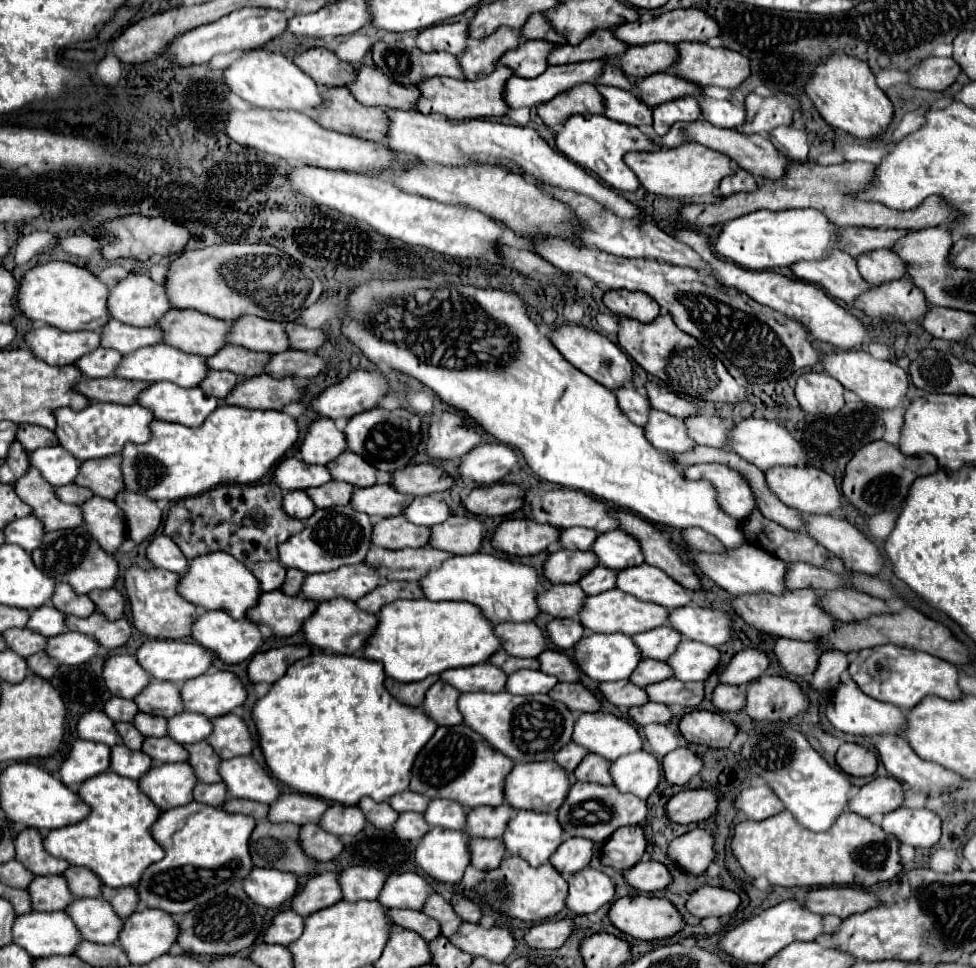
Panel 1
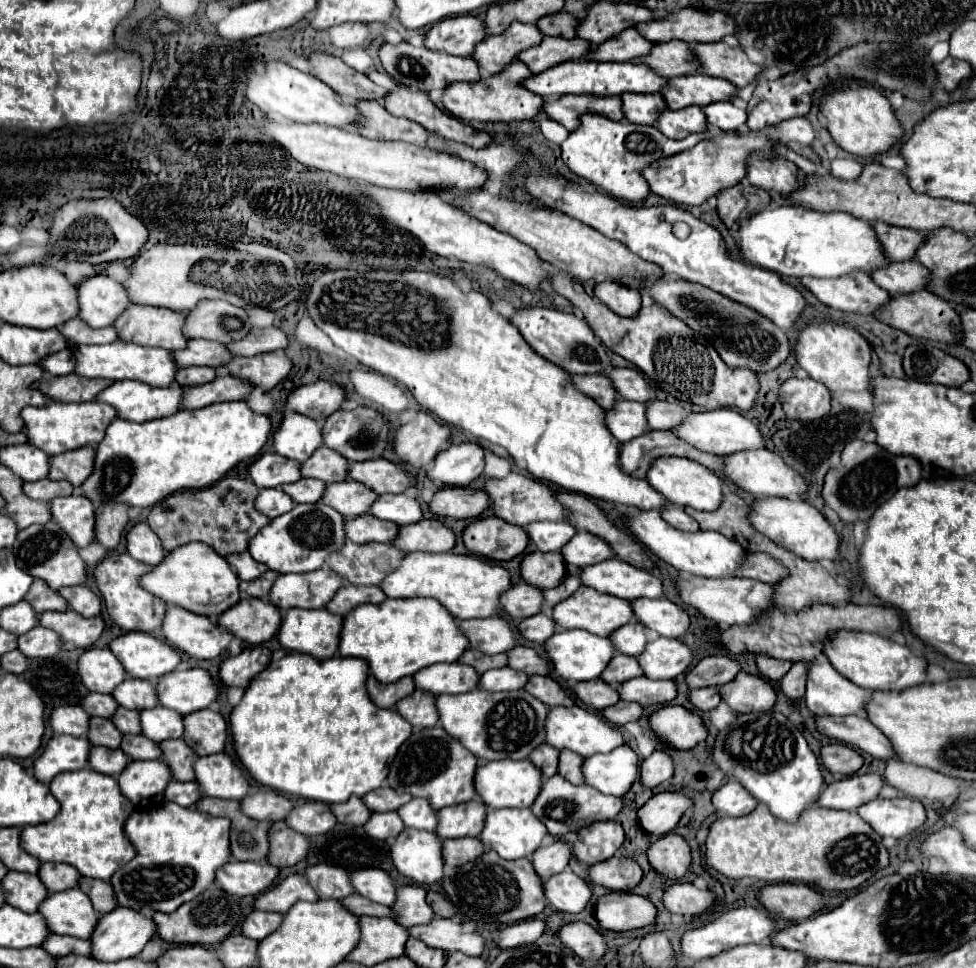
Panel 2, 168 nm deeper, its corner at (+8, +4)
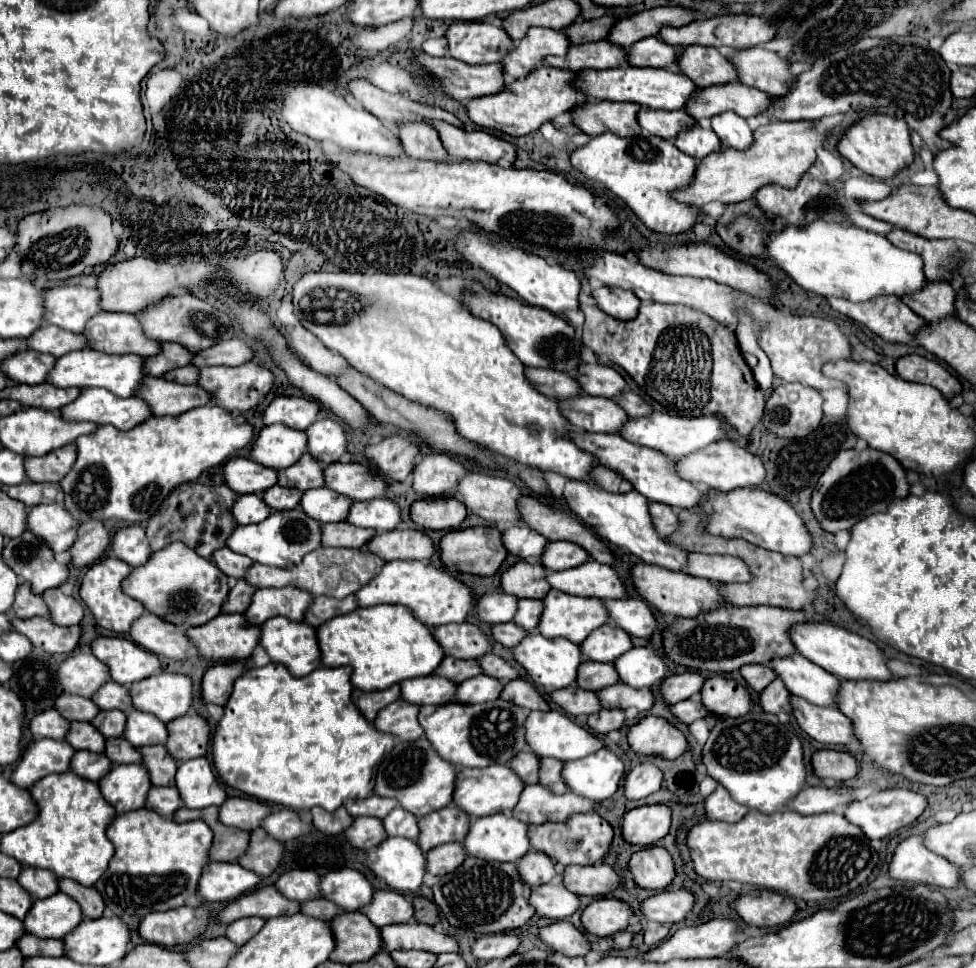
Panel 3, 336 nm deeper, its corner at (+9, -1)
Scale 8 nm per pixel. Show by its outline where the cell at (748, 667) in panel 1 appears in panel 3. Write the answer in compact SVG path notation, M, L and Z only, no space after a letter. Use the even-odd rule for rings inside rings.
M684 672L684 674L674 674L662 680L662 694L668 704L676 704L680 700L686 700L694 694L698 694L704 686L706 678L700 672Z

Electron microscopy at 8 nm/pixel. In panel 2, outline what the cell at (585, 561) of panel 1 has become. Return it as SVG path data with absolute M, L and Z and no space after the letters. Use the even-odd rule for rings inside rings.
M535 551L523 557L519 573L525 583L537 589L551 589L551 587L557 587L565 579L567 569L565 569L565 561L561 553Z

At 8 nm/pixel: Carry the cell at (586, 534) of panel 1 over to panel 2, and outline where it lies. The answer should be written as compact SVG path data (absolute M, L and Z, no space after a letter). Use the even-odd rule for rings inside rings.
M541 521L525 527L531 543L537 551L559 551L577 531L565 521Z

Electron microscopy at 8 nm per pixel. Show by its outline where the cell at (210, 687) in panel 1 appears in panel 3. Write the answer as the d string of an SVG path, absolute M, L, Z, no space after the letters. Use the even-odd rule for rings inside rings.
M160 672L144 682L130 686L132 702L136 710L144 710L162 718L162 722L172 722L192 708L194 698L192 678L184 674Z

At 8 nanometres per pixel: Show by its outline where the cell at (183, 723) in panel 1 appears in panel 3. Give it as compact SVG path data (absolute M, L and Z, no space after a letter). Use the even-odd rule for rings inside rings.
M132 710L128 714L124 738L134 748L142 748L142 746L150 746L150 744L166 744L166 740L168 740L168 728L154 714Z

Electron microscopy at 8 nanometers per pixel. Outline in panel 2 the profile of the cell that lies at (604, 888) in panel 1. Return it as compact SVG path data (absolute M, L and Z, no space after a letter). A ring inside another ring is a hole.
M563 871L559 875L549 877L549 881L543 883L545 901L565 913L579 913L585 909L585 905L591 899L591 887L585 879L577 877L573 871Z

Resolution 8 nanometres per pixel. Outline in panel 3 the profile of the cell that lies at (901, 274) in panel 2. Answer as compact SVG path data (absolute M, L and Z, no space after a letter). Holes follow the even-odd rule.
M926 280L920 290L904 294L900 300L928 322L954 314L954 296L956 292L952 284L948 284L946 280L936 280L936 282Z

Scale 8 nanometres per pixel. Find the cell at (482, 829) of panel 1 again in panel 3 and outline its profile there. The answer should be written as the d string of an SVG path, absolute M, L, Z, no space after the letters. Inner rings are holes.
M450 804L444 810L436 810L418 820L420 826L420 848L424 852L448 844L448 842L462 842L470 830L470 816L460 810L460 806Z

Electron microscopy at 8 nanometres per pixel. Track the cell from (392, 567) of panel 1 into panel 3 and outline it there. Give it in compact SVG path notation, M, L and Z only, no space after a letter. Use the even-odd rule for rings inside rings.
M322 546L320 550L306 554L304 562L296 568L288 570L276 570L268 568L262 564L254 564L246 582L256 586L256 588L266 588L266 586L296 586L302 590L312 592L314 596L334 596L334 598L346 598L350 594L356 594L362 586L366 586L372 578L376 578L386 562L378 558L374 552L370 552L366 546L364 548L332 548L332 546Z

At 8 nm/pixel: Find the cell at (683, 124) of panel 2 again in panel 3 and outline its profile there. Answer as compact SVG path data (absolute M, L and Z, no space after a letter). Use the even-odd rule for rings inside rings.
M698 124L688 126L674 138L674 146L696 160L702 160L706 154L720 150L720 140L712 130L706 130Z

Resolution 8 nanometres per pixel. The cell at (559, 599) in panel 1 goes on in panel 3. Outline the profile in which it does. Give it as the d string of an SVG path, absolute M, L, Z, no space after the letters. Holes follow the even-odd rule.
M496 590L492 594L484 594L478 600L476 616L488 624L502 624L512 622L516 610L518 610L518 598L506 594L504 590Z

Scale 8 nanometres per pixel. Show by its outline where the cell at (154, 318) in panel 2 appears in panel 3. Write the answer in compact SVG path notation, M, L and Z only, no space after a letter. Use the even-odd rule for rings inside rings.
M100 312L96 318L92 318L92 322L88 322L84 336L92 338L94 350L104 350L106 354L130 352L150 358L162 350L158 340L144 334L140 320L126 312Z

